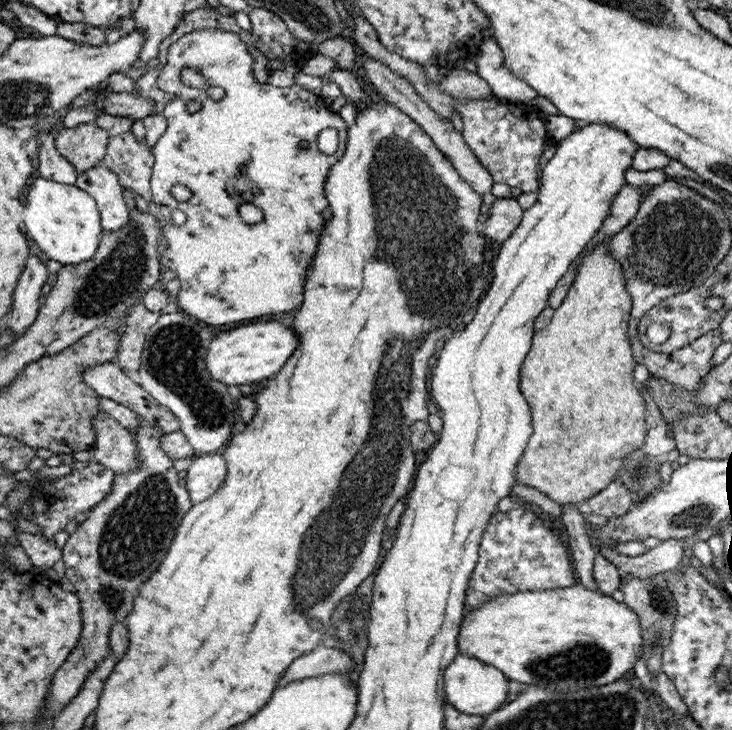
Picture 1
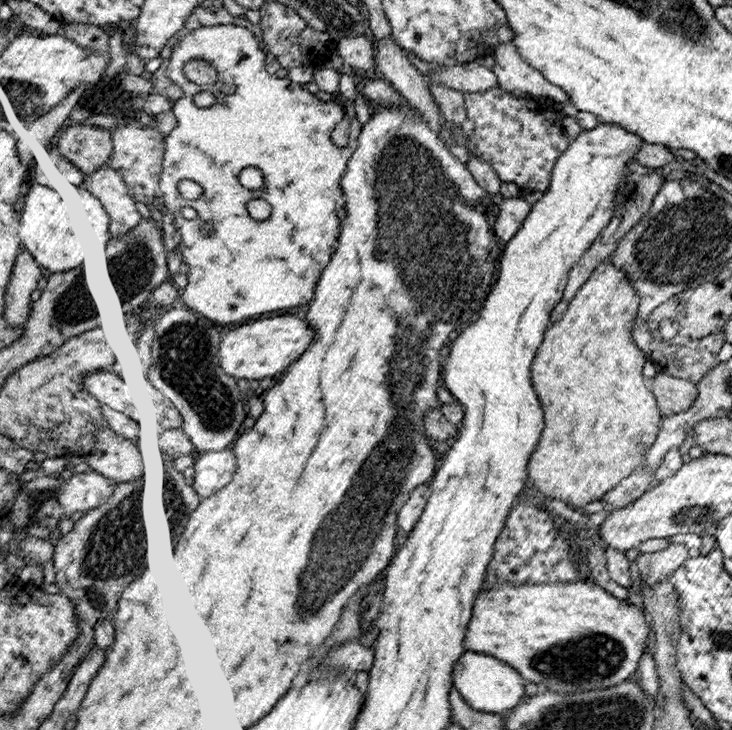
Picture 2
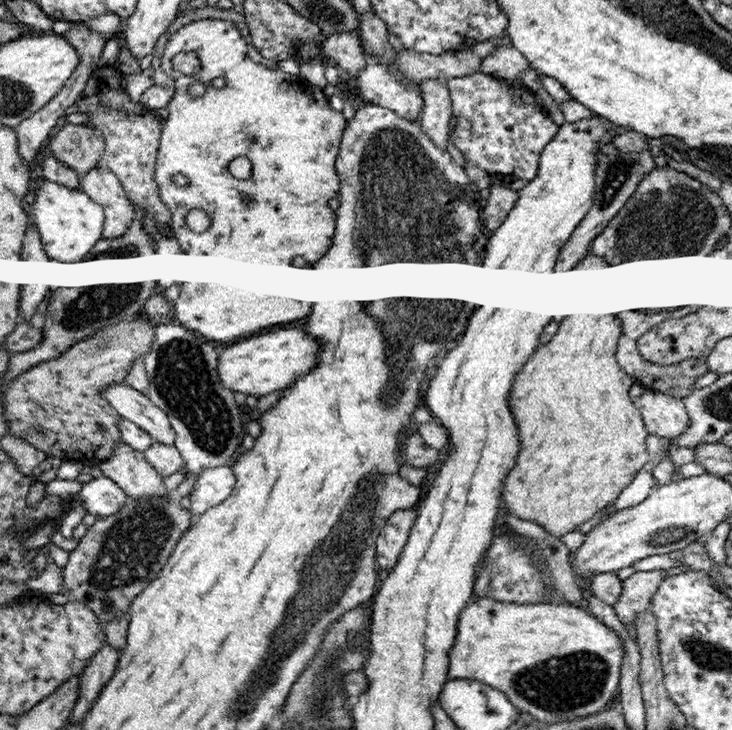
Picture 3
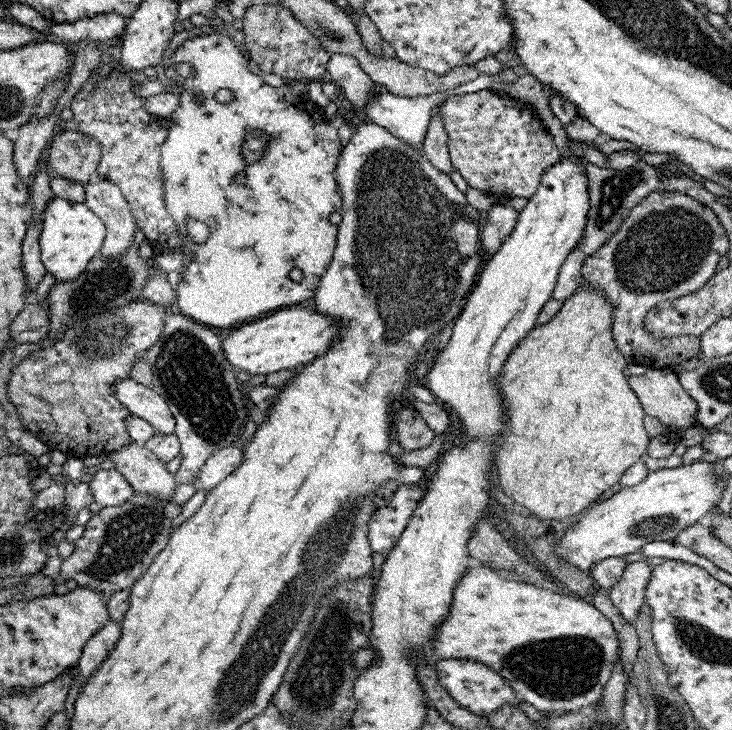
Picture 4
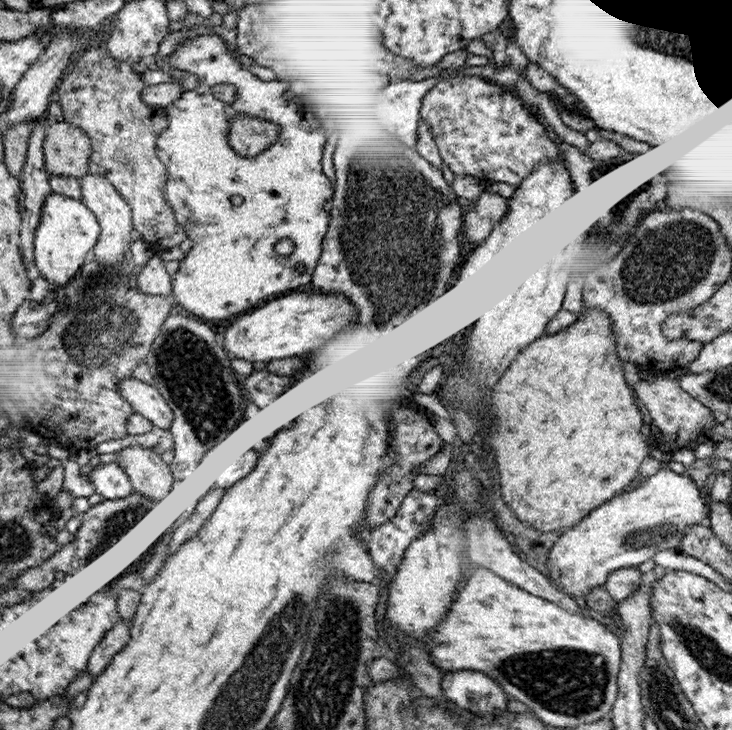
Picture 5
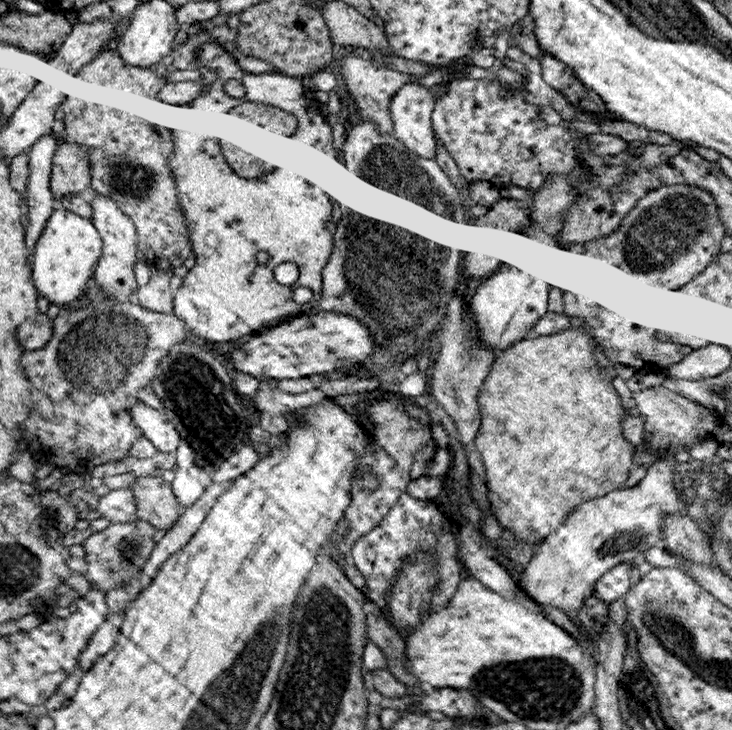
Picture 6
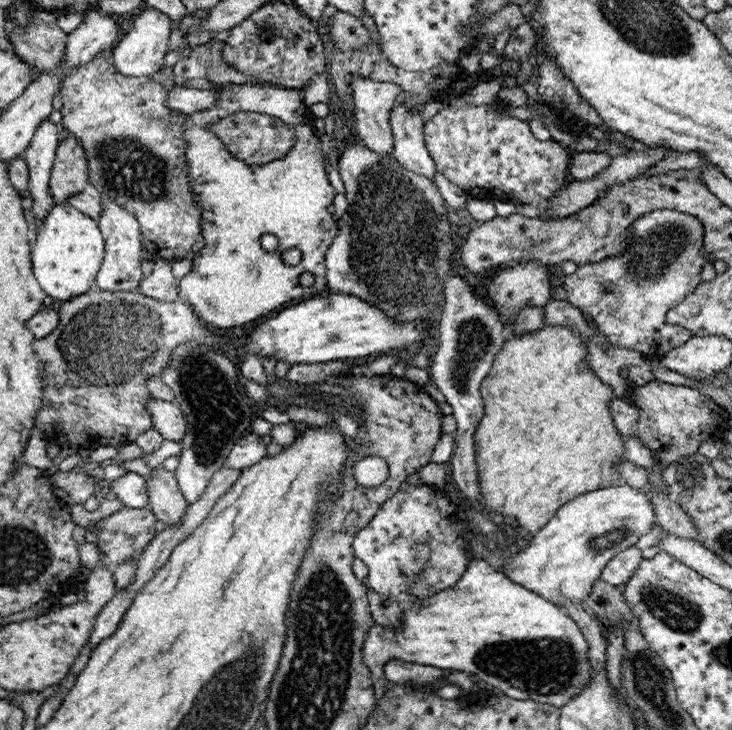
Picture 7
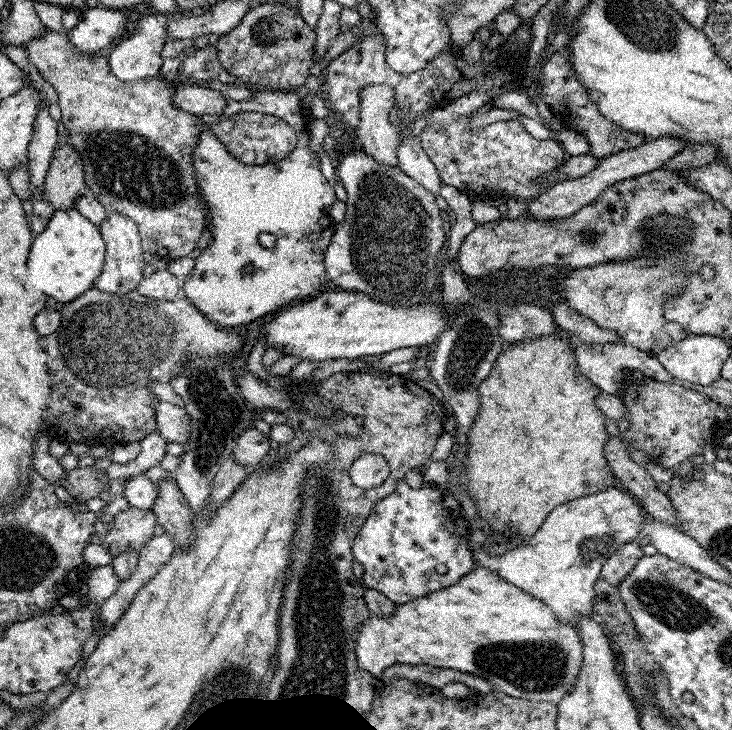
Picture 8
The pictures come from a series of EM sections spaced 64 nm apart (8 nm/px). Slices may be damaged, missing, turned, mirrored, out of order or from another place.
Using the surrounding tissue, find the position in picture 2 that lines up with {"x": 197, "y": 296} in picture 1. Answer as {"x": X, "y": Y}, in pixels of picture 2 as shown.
{"x": 204, "y": 293}

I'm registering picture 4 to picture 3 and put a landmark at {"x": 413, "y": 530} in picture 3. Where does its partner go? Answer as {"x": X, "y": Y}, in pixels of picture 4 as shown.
{"x": 413, "y": 509}

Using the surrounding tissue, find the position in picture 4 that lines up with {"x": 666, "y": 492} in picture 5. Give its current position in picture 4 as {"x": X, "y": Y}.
{"x": 662, "y": 486}

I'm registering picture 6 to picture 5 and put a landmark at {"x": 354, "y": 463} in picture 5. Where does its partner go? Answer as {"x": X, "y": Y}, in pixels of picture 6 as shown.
{"x": 344, "y": 464}

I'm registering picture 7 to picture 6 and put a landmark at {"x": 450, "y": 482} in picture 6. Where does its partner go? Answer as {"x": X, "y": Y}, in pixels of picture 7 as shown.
{"x": 455, "y": 468}

